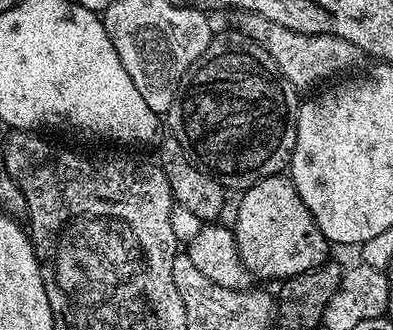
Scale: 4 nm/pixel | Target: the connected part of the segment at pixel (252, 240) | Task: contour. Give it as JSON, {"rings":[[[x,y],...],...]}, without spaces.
{"rings":[[[272,174],[270,178],[264,178],[250,186],[240,195],[240,198],[241,203],[237,206],[237,223],[232,223],[231,229],[237,239],[241,259],[245,262],[250,274],[258,279],[284,280],[321,266],[330,257],[331,243],[325,239],[323,232],[319,232],[307,204],[303,204],[299,192],[293,187],[292,177]]]}

